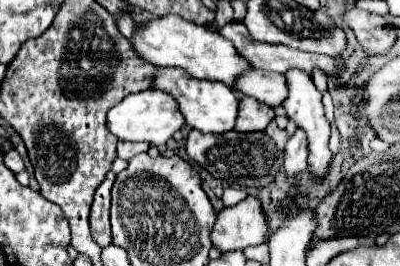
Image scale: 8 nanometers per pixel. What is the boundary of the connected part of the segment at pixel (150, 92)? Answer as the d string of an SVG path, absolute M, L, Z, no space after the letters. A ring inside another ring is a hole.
M146 89L146 91L124 97L116 107L112 107L108 111L106 127L120 141L130 141L130 143L146 141L146 143L150 143L150 145L154 143L158 147L158 145L164 145L184 123L186 121L180 115L180 109L178 109L176 101L172 101L172 97L168 97L166 93L154 91L154 89Z

